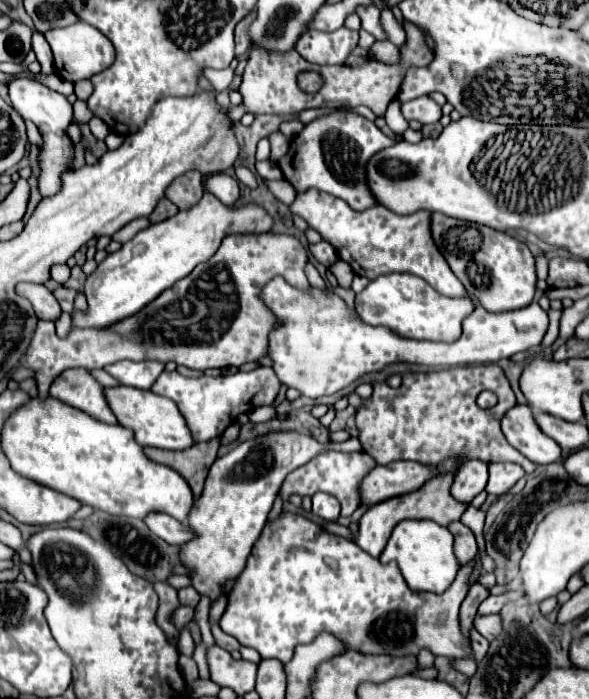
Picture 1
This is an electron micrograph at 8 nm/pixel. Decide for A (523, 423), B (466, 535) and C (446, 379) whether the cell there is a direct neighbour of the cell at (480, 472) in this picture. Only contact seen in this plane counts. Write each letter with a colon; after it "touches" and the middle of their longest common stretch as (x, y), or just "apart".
A: apart
B: apart
C: touches (475, 459)

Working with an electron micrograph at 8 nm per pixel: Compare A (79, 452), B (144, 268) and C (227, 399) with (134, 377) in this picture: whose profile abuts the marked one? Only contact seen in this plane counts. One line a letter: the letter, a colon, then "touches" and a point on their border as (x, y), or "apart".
A: apart
B: apart
C: touches (155, 379)

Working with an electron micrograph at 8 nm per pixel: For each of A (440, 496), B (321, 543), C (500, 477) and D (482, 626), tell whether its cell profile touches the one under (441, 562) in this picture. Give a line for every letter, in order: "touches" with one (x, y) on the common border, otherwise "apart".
A: touches (409, 519)
B: touches (409, 586)
C: apart
D: apart

